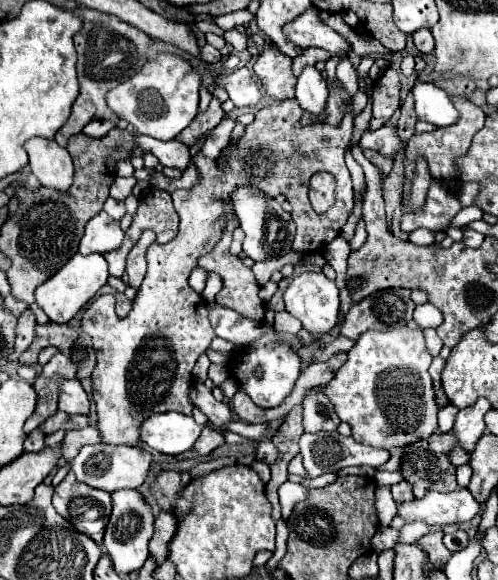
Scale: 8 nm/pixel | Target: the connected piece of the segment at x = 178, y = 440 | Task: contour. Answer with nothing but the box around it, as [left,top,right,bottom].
[141,413,212,456]

